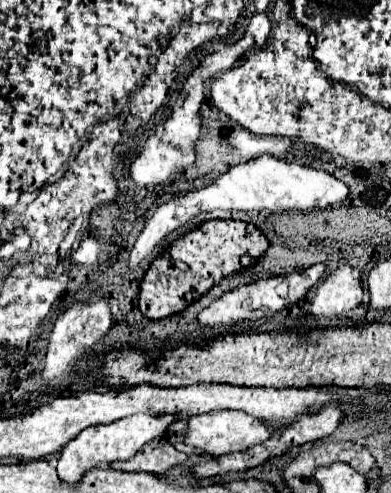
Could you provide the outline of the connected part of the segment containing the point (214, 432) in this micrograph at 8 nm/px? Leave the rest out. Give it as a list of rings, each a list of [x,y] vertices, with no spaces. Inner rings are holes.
[[[211,411],[205,415],[189,417],[187,429],[185,429],[185,445],[197,447],[197,449],[201,449],[213,457],[245,451],[257,443],[267,441],[269,437],[271,437],[269,429],[259,419],[245,415],[241,411]]]

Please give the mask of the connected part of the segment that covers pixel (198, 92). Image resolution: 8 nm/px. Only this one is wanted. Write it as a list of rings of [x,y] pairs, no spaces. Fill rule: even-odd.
[[[195,69],[185,81],[183,81],[183,89],[181,93],[185,95],[183,103],[173,105],[171,115],[165,123],[161,123],[147,139],[145,147],[141,149],[141,153],[133,159],[131,167],[129,167],[129,175],[137,185],[159,185],[163,181],[167,181],[173,173],[183,171],[185,167],[189,167],[195,161],[195,151],[193,145],[199,137],[199,129],[201,129],[201,117],[199,117],[199,109],[203,103],[203,91],[205,91],[205,73],[199,69]]]

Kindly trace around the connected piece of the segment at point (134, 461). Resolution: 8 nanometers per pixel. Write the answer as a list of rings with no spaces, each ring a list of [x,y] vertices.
[[[161,445],[155,449],[141,449],[129,461],[115,461],[111,469],[119,471],[143,471],[143,473],[165,473],[173,465],[183,463],[187,459],[185,453],[179,453],[173,445]]]

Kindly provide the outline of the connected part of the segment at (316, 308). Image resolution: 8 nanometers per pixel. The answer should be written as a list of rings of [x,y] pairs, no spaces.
[[[341,265],[323,283],[319,283],[309,313],[323,319],[335,319],[339,315],[343,317],[343,313],[359,307],[361,299],[363,299],[361,279],[353,277],[351,265]]]

